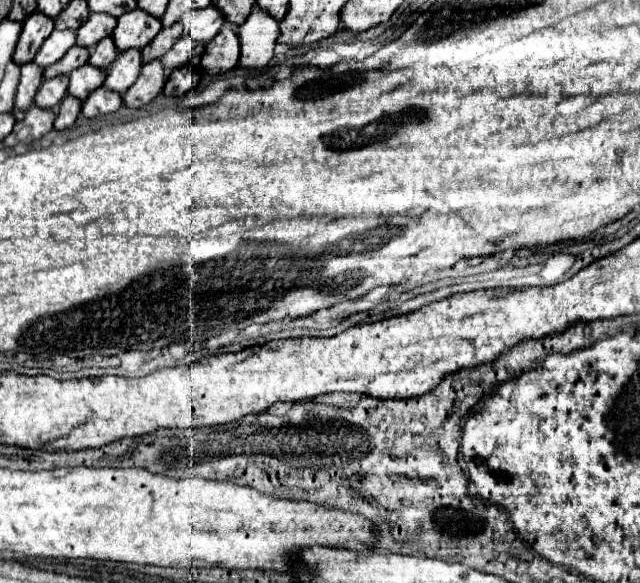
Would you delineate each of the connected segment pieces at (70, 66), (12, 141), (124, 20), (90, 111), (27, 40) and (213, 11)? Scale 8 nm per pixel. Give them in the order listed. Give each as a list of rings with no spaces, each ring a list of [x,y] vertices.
[[[74,45],[60,61],[56,61],[54,65],[46,67],[44,69],[44,79],[52,79],[56,75],[68,75],[70,71],[82,67],[84,63],[88,63],[88,49],[86,47],[80,47],[80,45]]]
[[[32,105],[28,109],[28,115],[21,122],[16,123],[12,133],[4,139],[3,143],[7,147],[13,147],[19,139],[27,136],[29,142],[36,141],[42,135],[46,135],[48,131],[52,131],[54,119],[56,119],[56,113],[52,109],[40,109],[40,107]]]
[[[134,9],[118,17],[118,25],[112,37],[114,37],[118,51],[142,49],[158,35],[160,29],[162,29],[160,19],[156,19],[154,15],[148,15],[146,11]]]
[[[98,87],[96,91],[90,93],[90,97],[82,105],[82,115],[86,117],[96,117],[96,115],[106,115],[118,111],[122,105],[122,95],[116,91],[110,91],[106,87]]]
[[[36,11],[34,15],[30,15],[24,21],[22,35],[20,35],[18,47],[14,51],[14,61],[18,65],[30,63],[34,59],[36,51],[40,49],[40,45],[44,43],[44,39],[52,33],[52,29],[54,29],[54,21],[48,19],[46,15],[40,15],[40,11]]]
[[[208,5],[206,9],[200,11],[188,11],[182,17],[184,23],[184,33],[188,33],[192,39],[208,43],[210,39],[214,39],[214,35],[222,29],[224,25],[224,13],[220,13],[216,7]]]

